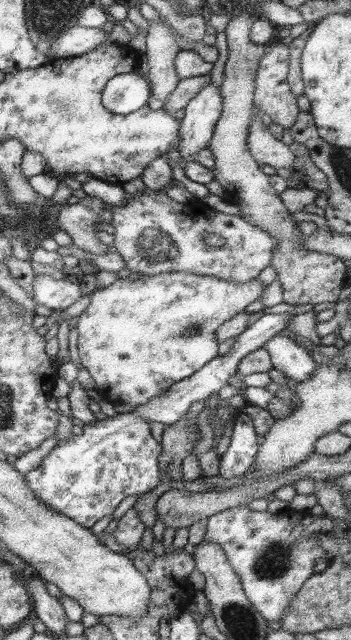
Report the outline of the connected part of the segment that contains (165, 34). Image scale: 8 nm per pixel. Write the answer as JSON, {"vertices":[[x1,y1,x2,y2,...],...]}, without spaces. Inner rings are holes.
{"vertices":[[150,24,146,32,146,74,144,78,150,84,152,96,166,102,170,92,176,90,176,84,180,82,176,74,176,54,180,48,170,38,170,32,162,24]]}

